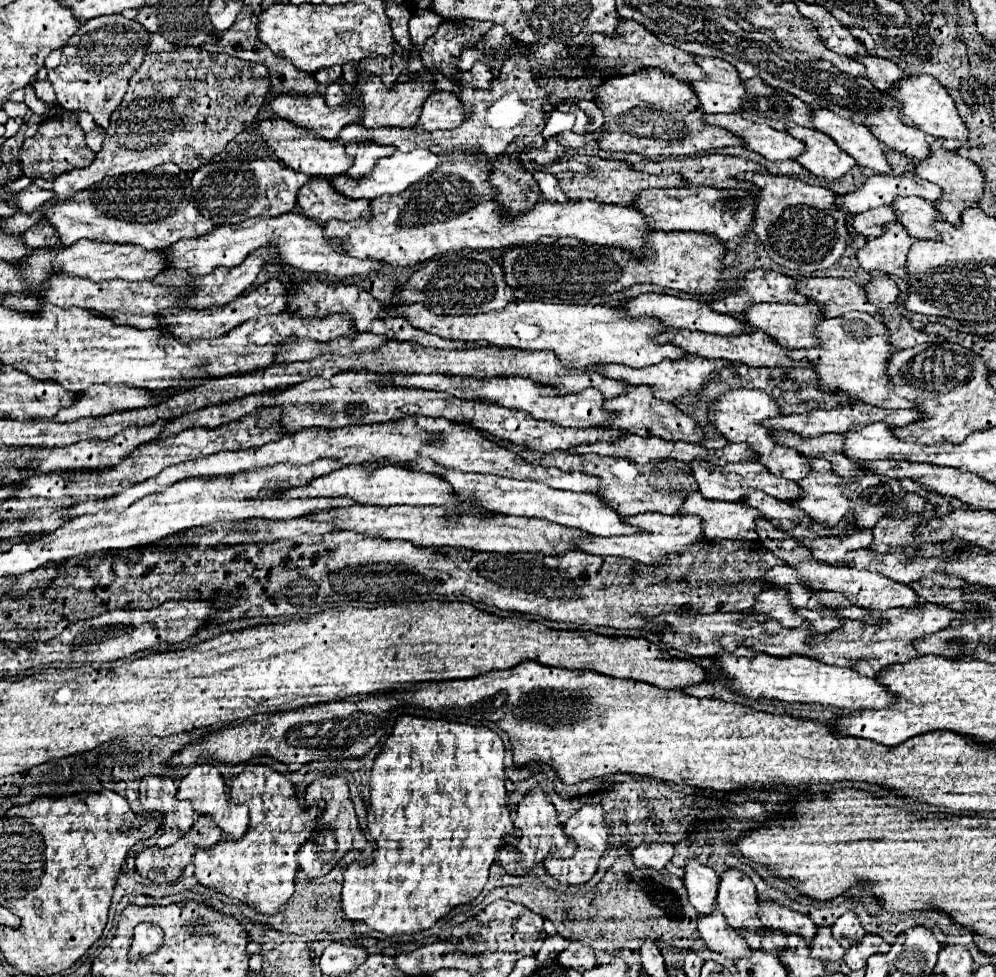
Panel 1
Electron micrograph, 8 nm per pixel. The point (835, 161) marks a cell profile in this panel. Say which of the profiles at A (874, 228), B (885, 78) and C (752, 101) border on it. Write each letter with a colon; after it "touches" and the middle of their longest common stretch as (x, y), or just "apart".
A: apart
B: apart
C: touches (796, 123)

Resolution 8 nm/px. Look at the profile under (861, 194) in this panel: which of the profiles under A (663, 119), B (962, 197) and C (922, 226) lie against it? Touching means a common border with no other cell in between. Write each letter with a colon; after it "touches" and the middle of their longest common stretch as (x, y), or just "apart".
A: apart
B: touches (930, 182)
C: touches (912, 196)

